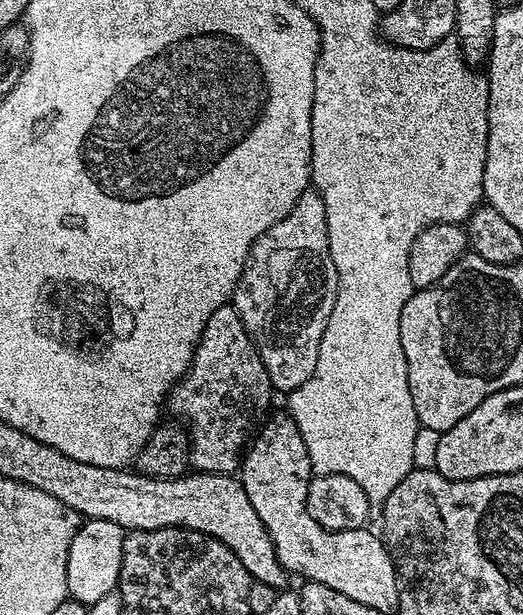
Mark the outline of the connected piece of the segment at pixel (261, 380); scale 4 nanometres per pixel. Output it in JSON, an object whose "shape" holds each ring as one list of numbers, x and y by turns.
{"shape":[[231,303,218,306,218,310,210,314,210,322,206,322,200,341,196,343,192,365,182,379,172,385,172,391,166,397,167,411,169,408,176,416,184,415,183,423,188,429,190,441,191,467,197,472,235,473,258,425,269,411,267,408,272,396,274,389,266,374,266,366,262,366,262,358,256,353,246,326,242,326,242,318]]}

